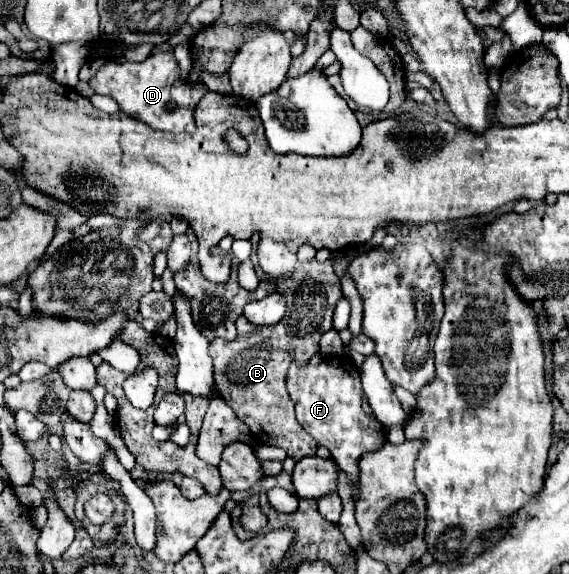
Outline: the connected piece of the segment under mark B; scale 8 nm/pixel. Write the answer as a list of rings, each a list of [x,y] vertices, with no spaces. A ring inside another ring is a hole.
[[[310,260],[306,264],[298,264],[292,278],[276,282],[276,292],[280,292],[288,302],[286,314],[278,324],[256,326],[240,316],[236,320],[236,340],[212,340],[210,356],[214,358],[214,380],[222,400],[238,414],[258,442],[280,446],[298,462],[304,456],[314,456],[318,444],[312,442],[312,436],[296,422],[294,402],[286,390],[286,372],[290,364],[288,350],[294,352],[300,366],[310,362],[310,358],[318,352],[322,334],[332,330],[334,306],[342,296],[342,290],[330,260]]]

